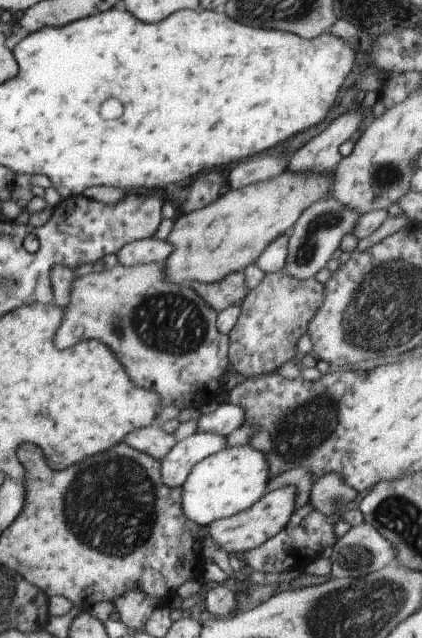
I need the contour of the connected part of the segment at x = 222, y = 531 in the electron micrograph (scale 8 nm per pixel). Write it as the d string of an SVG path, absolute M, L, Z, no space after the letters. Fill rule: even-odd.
M286 485L277 490L273 490L259 502L255 502L251 508L238 512L233 516L221 518L213 521L208 527L211 540L225 552L235 554L236 552L246 552L261 546L269 538L273 538L289 522L291 516L296 511L295 505L298 501L298 491L295 485Z

